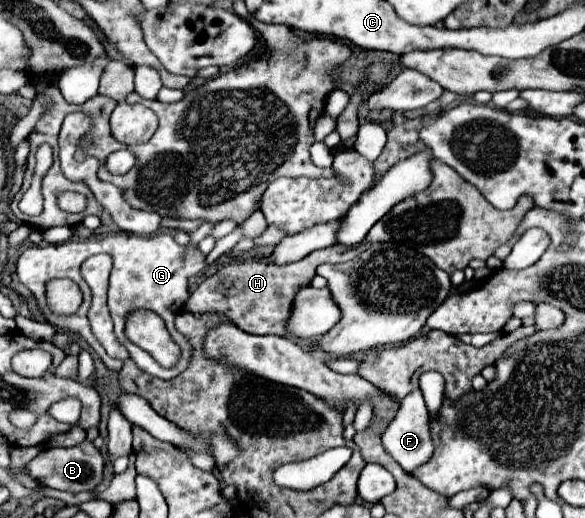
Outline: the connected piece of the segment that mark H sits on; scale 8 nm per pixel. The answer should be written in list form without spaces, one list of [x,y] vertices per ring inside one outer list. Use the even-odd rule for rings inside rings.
[[[318,251],[290,265],[274,265],[274,263],[260,263],[260,261],[230,263],[222,267],[216,275],[202,281],[198,289],[190,293],[184,309],[190,313],[218,311],[228,315],[230,321],[246,333],[286,337],[288,335],[286,323],[290,319],[294,295],[298,293],[298,289],[310,285],[318,265],[320,265]]]

